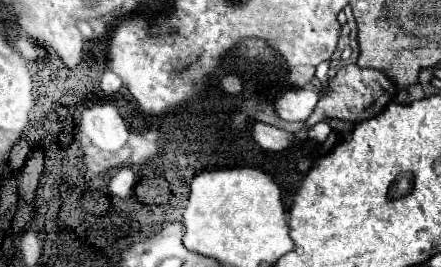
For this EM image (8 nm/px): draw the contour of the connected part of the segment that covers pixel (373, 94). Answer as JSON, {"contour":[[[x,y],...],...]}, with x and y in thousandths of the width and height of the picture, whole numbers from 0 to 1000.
{"contour":[[[785,243],[776,251],[753,296],[748,296],[748,348],[739,363],[730,363],[717,393],[717,408],[707,416],[703,446],[689,453],[689,483],[671,491],[667,513],[671,521],[698,521],[698,483],[735,446],[780,446],[780,453],[798,453],[798,461],[816,461],[825,446],[844,446],[853,438],[884,378],[893,371],[893,311],[853,258],[816,258],[812,243]]]}

